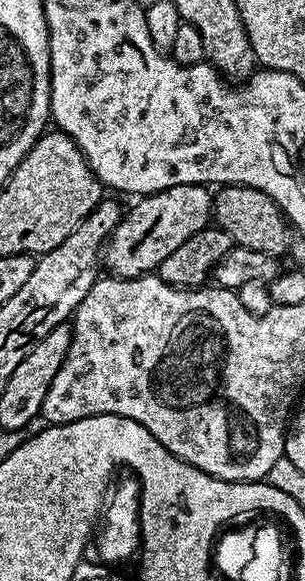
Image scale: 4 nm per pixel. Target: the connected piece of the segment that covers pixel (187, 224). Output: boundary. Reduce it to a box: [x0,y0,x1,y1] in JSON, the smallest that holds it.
[103,183,215,279]

